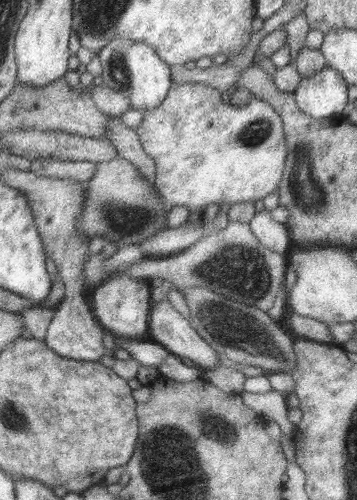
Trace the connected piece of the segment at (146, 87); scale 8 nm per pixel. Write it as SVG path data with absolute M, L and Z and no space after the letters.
M117 38L105 46L99 53L99 57L104 70L105 85L116 91L125 92L133 100L135 109L146 112L161 107L176 85L173 78L173 66L158 54L154 46L141 40Z

